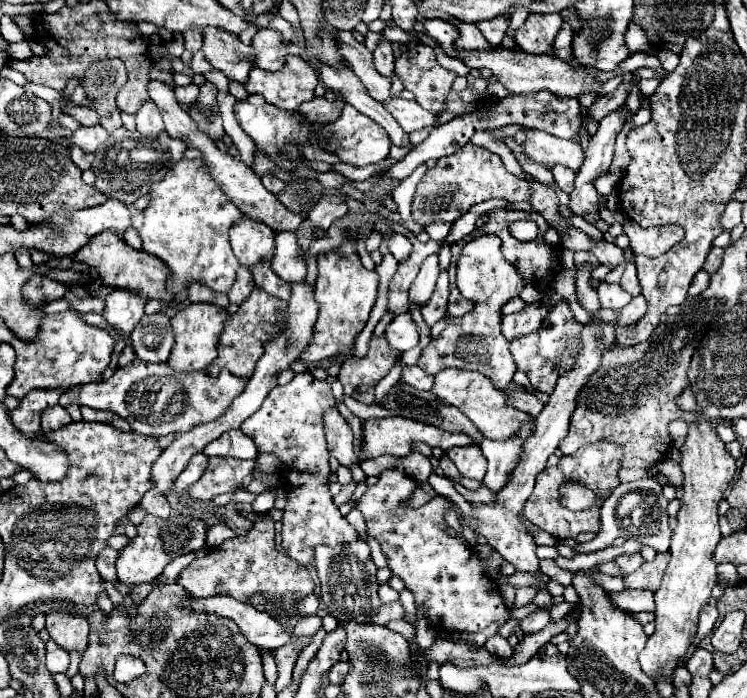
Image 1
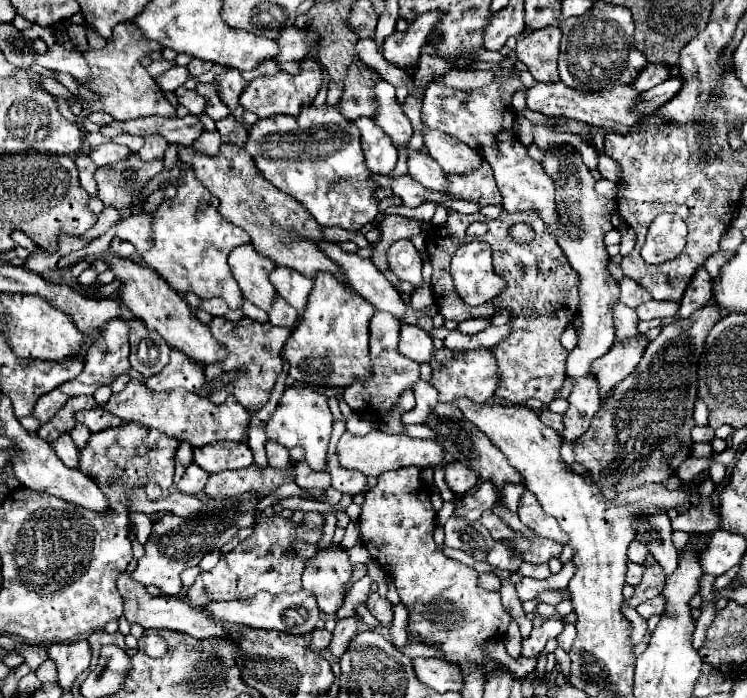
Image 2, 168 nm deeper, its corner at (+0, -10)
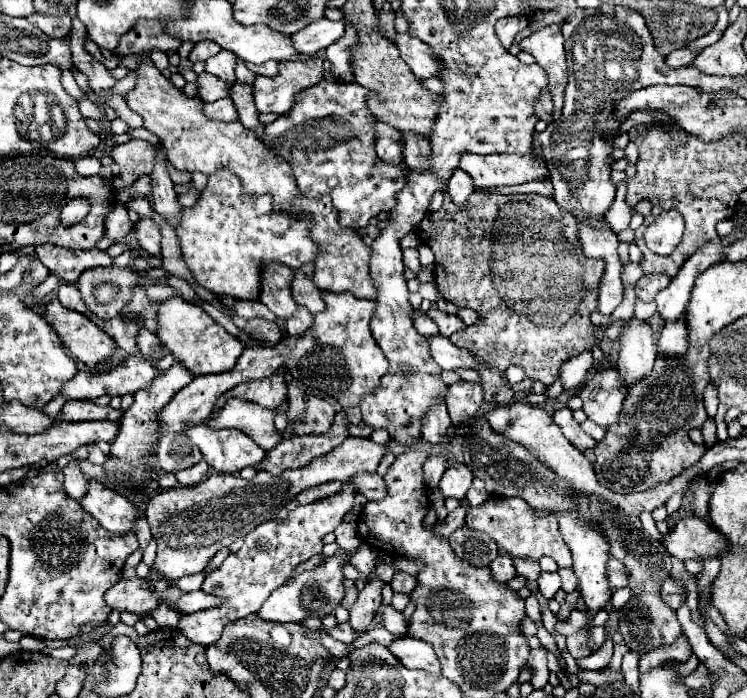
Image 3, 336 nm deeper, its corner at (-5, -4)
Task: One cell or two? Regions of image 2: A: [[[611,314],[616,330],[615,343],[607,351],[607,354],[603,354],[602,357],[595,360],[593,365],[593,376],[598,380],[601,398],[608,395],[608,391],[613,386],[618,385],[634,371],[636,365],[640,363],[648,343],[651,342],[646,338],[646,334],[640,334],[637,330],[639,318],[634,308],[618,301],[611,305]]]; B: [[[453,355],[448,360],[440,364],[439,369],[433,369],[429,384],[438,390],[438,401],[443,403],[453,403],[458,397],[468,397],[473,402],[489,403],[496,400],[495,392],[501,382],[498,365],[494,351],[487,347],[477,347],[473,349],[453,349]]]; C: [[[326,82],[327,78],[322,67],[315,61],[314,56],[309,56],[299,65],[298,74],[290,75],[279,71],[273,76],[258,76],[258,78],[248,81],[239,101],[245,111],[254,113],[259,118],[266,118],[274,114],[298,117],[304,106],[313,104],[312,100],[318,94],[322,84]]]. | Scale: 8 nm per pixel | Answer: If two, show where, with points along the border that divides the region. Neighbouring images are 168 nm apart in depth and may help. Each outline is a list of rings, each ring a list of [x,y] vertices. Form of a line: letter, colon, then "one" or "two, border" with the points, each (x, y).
A: two, border (639, 333), (627, 337), (615, 343)
B: one
C: one

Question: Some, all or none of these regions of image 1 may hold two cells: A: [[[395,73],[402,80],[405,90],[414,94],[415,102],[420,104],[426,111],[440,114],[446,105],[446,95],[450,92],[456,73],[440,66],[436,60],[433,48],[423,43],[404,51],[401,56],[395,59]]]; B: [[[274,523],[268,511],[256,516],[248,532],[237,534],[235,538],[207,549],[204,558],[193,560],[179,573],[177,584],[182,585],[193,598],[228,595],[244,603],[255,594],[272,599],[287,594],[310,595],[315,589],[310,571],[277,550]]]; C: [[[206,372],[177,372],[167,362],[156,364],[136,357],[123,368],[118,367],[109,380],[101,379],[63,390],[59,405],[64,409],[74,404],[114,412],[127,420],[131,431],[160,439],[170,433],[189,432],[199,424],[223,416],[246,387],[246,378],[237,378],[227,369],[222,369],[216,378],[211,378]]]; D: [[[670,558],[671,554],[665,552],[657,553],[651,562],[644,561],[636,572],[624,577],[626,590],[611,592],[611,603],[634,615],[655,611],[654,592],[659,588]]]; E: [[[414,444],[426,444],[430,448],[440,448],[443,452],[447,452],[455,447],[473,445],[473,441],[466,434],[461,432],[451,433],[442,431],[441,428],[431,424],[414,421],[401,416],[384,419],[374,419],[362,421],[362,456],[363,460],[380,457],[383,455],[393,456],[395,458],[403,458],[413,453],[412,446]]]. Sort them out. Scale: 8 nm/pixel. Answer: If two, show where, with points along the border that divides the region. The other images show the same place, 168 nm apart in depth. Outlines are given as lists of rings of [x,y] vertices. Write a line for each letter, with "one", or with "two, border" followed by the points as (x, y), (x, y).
A: one
B: one
C: one
D: two, border (627, 588), (644, 588), (649, 589), (653, 593)
E: one

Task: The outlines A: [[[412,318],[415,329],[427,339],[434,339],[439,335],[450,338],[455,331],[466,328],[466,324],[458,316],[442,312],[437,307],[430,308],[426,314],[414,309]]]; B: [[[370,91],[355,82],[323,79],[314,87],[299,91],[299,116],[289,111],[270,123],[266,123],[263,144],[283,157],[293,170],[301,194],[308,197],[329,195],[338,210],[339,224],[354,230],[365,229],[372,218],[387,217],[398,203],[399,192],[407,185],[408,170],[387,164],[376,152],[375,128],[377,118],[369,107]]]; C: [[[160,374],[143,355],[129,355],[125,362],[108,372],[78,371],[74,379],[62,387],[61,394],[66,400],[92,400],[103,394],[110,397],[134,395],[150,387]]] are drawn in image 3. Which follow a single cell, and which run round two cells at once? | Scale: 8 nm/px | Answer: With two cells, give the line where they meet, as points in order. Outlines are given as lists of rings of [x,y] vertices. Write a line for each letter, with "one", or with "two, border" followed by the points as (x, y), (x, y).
A: two, border (426, 312), (426, 315), (437, 326), (440, 334)
B: one
C: one

